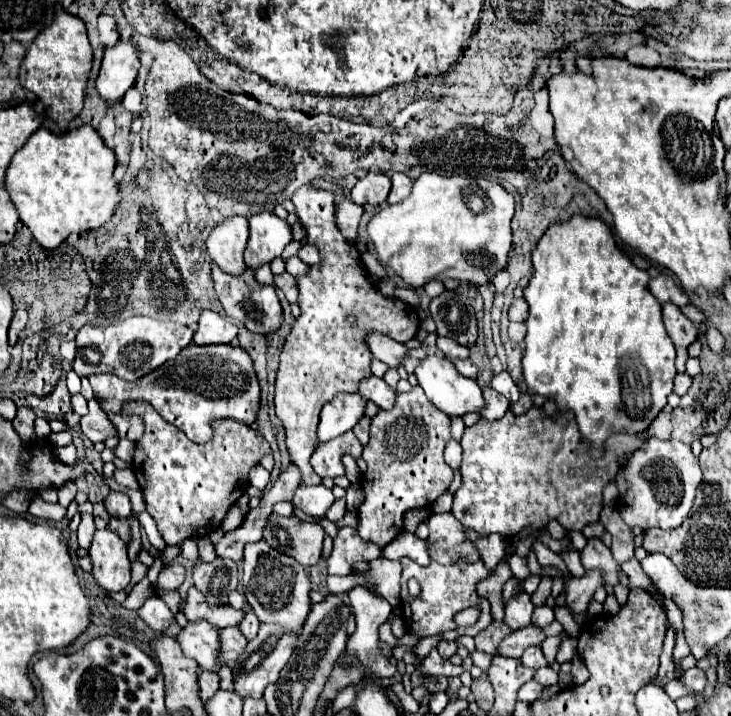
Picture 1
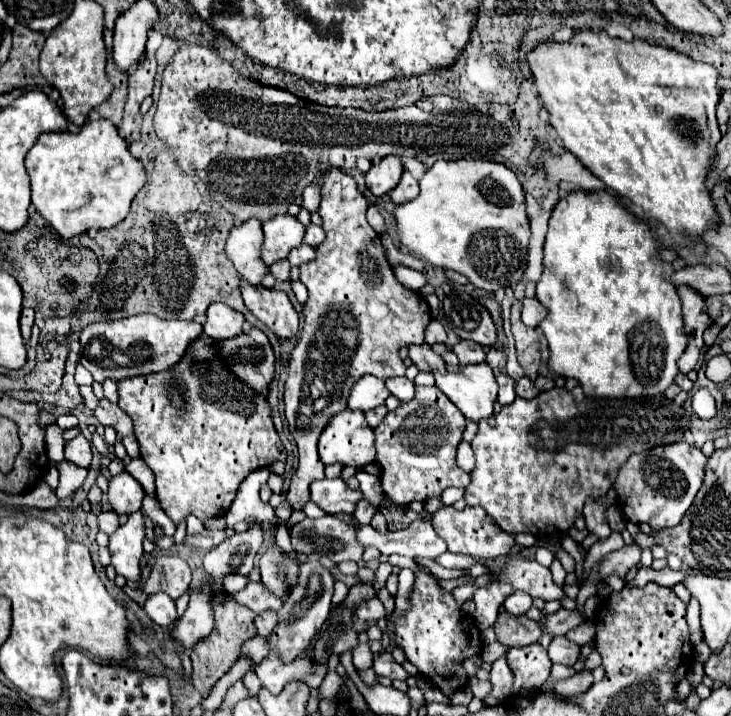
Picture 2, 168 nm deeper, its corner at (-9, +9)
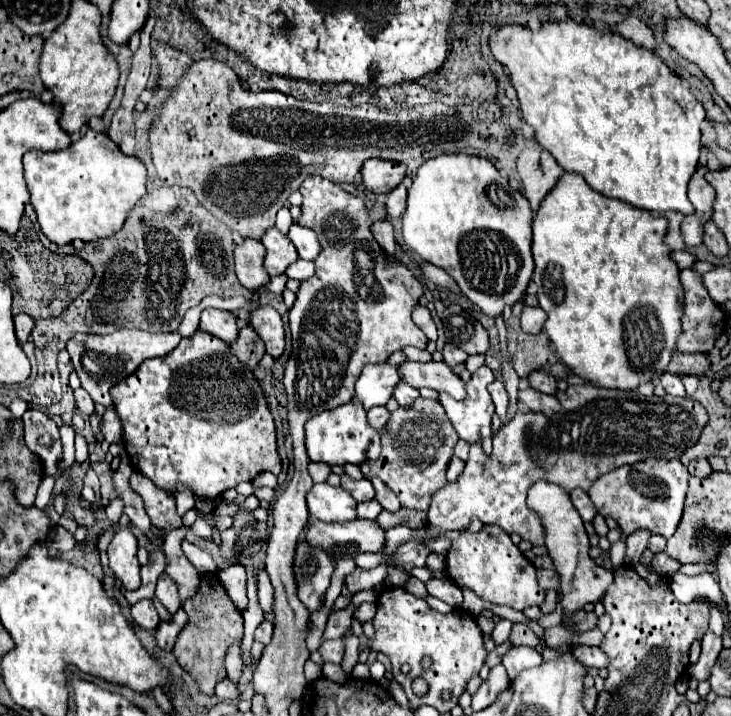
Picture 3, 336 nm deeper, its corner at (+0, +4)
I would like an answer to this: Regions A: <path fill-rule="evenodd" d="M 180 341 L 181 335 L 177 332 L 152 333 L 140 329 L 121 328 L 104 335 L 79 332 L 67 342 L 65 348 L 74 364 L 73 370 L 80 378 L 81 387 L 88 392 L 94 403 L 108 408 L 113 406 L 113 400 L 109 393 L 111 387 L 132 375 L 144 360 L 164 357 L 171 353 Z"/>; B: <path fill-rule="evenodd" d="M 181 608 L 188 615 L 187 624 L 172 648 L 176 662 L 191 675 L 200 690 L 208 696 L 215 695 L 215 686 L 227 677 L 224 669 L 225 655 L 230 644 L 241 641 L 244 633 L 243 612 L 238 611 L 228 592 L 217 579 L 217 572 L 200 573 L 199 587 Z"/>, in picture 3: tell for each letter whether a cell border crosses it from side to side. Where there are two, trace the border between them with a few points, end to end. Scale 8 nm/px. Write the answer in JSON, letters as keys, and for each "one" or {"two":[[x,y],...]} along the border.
{"A":"one","B":"one"}

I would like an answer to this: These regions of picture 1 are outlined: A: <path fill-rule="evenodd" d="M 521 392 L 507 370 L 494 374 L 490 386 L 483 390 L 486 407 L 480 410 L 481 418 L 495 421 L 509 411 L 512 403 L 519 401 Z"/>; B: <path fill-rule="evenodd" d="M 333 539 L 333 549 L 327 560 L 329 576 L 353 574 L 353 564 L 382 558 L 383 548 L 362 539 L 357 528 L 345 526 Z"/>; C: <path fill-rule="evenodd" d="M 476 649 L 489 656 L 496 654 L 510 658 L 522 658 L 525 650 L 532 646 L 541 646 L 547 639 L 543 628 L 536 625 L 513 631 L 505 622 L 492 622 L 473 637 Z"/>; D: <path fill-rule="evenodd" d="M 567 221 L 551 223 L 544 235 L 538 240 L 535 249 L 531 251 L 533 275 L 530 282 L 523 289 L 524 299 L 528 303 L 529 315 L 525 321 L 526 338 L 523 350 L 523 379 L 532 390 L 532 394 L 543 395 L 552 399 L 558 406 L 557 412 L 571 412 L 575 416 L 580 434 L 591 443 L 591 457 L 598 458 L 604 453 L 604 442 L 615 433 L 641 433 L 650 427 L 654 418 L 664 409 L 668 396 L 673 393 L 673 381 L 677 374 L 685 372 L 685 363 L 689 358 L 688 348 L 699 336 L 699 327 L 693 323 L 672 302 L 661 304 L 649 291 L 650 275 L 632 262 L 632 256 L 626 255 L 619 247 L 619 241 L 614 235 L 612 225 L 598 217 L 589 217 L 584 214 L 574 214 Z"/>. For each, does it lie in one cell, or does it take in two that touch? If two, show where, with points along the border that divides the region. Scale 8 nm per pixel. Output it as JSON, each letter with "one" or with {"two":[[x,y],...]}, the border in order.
{"A":{"two":[[489,386],[498,391],[511,403]]},"B":"one","C":{"two":[[513,632],[501,641],[498,647],[499,653]]},"D":{"two":[[662,304],[662,321],[674,347],[674,367],[677,373]]}}

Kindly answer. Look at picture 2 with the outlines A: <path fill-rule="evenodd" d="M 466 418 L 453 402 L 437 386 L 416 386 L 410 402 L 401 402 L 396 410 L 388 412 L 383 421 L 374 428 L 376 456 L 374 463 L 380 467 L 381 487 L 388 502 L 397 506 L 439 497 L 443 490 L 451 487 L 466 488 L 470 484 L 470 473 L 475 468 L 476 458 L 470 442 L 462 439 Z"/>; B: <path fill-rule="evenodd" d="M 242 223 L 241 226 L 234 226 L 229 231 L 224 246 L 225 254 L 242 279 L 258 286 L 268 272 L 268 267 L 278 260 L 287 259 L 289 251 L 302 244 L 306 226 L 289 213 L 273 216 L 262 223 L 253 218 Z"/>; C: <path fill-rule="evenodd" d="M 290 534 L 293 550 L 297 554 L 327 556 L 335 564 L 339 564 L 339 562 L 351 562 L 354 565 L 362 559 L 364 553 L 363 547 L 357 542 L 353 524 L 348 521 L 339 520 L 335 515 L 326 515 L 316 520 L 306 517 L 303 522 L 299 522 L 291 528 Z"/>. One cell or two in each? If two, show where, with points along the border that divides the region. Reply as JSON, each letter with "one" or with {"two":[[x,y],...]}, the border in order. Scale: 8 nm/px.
{"A":{"two":[[462,439],[456,447],[455,460],[463,470],[469,473]]},"B":{"two":[[262,223],[263,239],[260,247],[260,259],[267,267]]},"C":"one"}

